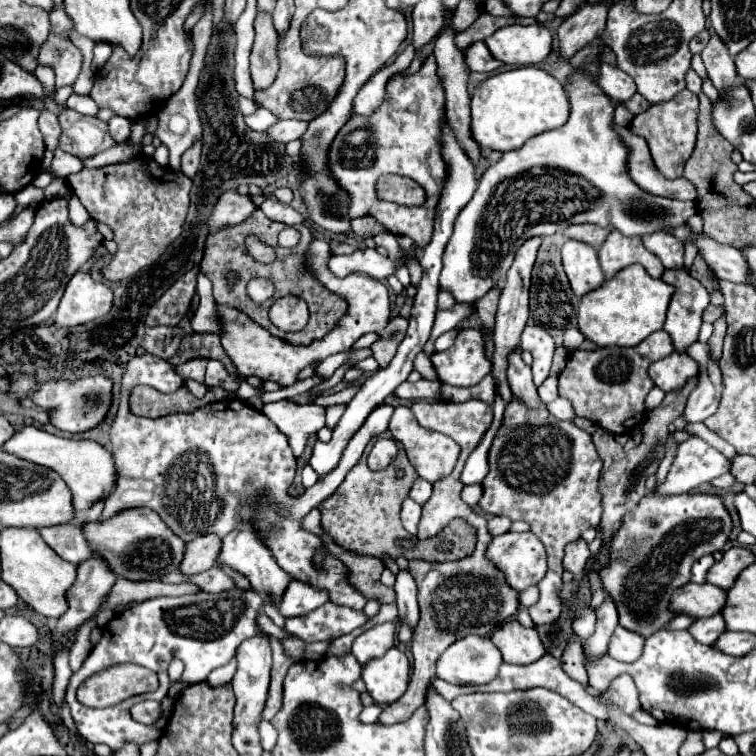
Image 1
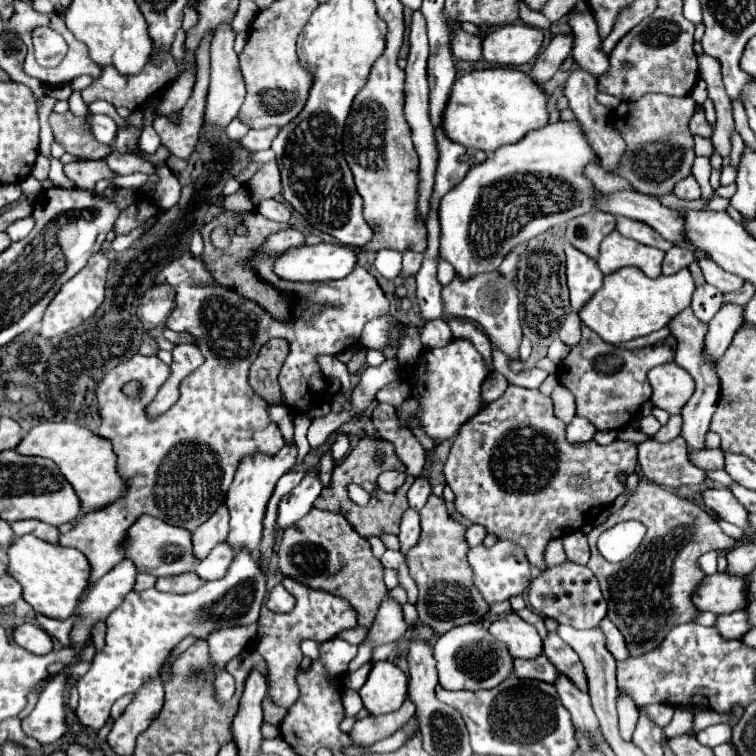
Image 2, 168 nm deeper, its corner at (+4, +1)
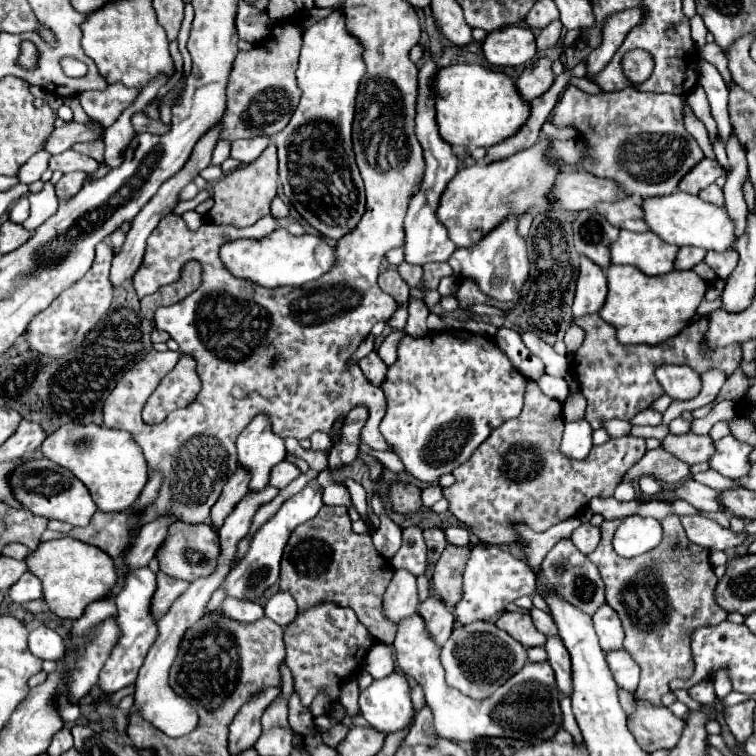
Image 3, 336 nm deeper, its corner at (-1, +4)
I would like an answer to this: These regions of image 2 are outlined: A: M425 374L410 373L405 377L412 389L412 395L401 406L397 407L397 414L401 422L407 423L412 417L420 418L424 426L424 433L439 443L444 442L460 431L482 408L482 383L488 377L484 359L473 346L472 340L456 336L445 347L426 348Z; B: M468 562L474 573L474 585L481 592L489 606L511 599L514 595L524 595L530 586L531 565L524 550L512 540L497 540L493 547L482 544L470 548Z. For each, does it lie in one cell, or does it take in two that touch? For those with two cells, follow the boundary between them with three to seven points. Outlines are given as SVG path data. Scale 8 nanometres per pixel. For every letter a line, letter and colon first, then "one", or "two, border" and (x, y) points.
A: one
B: one

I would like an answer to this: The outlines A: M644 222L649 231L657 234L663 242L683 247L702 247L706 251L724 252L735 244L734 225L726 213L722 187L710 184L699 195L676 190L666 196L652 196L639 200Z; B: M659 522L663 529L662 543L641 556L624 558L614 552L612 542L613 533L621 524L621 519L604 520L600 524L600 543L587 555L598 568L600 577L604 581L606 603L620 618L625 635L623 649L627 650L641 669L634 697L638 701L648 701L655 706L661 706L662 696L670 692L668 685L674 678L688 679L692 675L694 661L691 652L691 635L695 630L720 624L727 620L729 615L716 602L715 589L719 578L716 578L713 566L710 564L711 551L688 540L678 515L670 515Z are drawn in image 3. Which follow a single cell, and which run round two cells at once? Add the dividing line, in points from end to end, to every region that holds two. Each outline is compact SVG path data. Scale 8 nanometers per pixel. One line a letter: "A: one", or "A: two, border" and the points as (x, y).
A: two, border (699, 195), (704, 201), (724, 207)
B: one

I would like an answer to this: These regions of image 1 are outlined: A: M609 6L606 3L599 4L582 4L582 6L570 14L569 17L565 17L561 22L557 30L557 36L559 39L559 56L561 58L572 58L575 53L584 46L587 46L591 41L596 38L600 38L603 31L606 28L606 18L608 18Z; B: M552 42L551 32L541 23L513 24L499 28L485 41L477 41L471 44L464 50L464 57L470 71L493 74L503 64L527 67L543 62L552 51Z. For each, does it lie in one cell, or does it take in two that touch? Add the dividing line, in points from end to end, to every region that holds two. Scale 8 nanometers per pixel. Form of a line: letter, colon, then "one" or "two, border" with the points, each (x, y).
A: one
B: two, border (484, 41), (489, 52), (502, 64)

